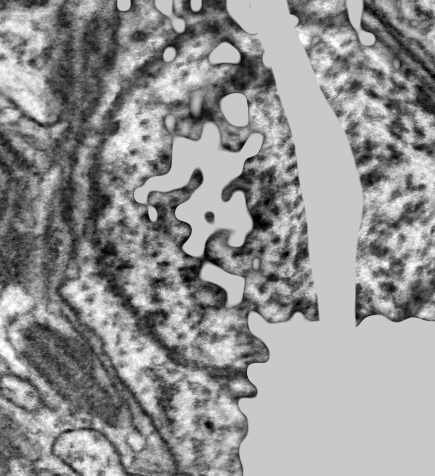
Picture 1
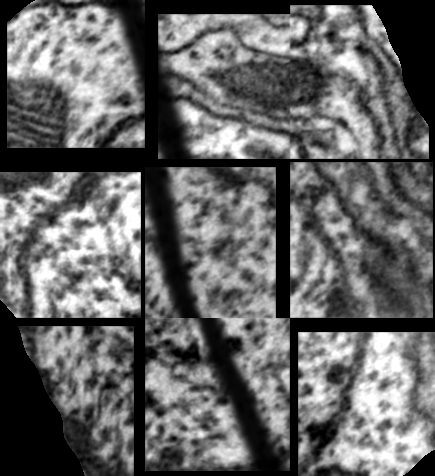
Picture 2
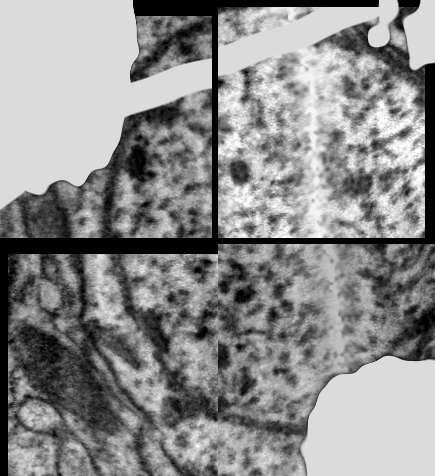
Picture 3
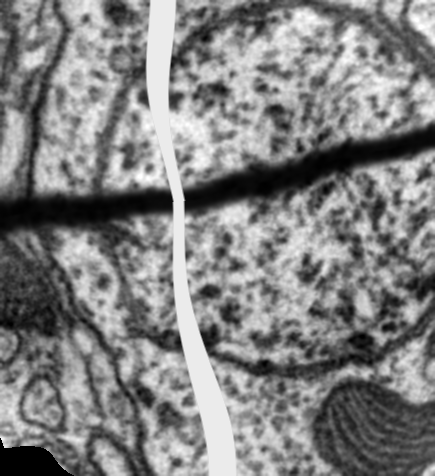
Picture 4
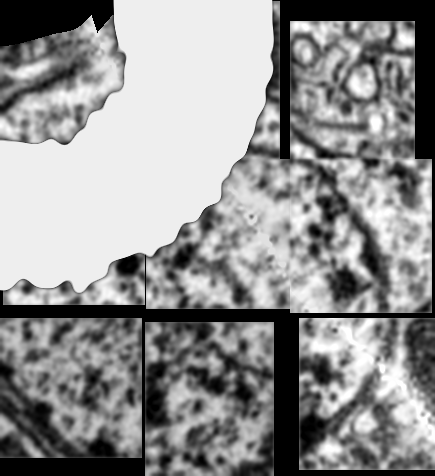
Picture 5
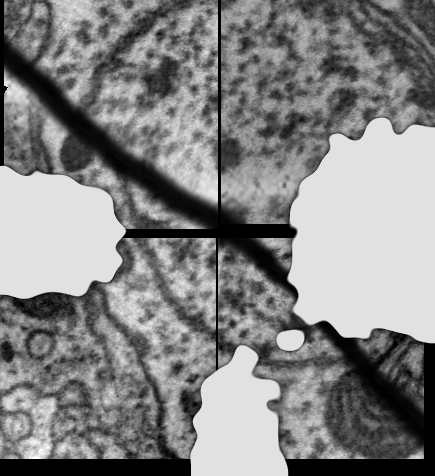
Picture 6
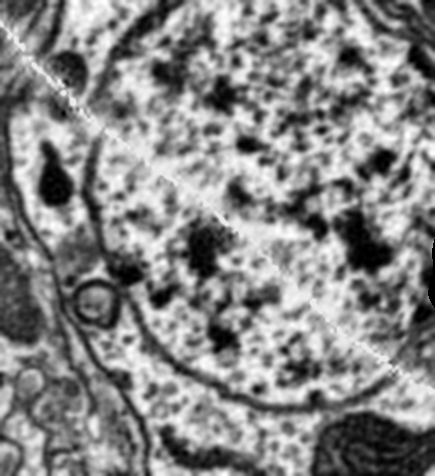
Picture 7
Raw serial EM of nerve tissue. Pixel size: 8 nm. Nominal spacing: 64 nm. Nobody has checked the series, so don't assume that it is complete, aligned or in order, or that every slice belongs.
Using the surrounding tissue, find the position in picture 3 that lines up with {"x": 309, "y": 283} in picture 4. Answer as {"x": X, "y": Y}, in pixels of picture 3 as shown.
{"x": 318, "y": 345}

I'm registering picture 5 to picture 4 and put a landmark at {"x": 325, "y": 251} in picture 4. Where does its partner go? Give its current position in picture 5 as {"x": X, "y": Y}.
{"x": 251, "y": 328}

